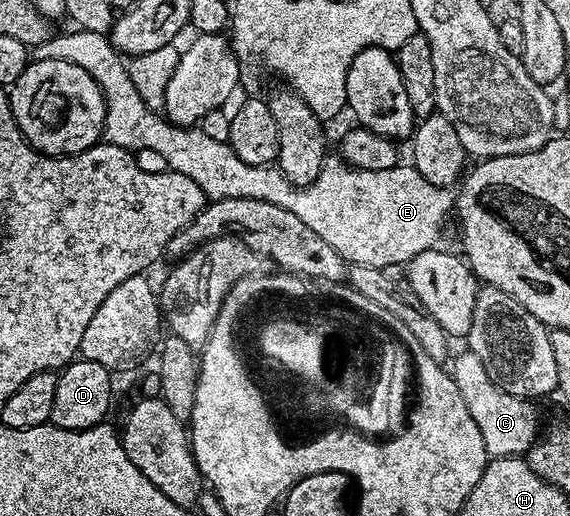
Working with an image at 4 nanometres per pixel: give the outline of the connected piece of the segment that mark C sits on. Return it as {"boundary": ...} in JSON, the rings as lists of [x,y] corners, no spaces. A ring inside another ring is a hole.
{"boundary":[[[471,349],[451,360],[450,374],[458,385],[458,393],[462,393],[462,401],[466,401],[466,409],[470,409],[470,417],[474,417],[474,425],[482,433],[482,441],[486,445],[489,456],[492,457],[520,457],[532,446],[536,435],[535,406],[525,400],[514,397],[510,393],[500,391],[498,385],[490,381],[484,372],[484,366]]]}

